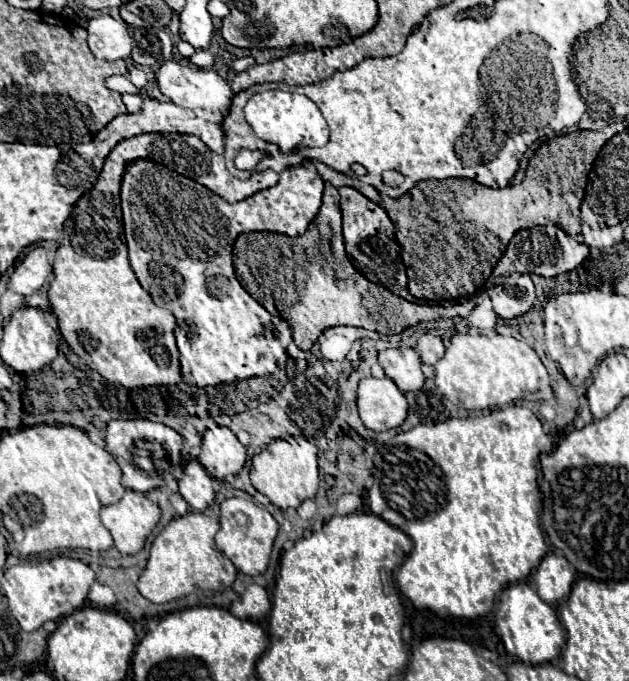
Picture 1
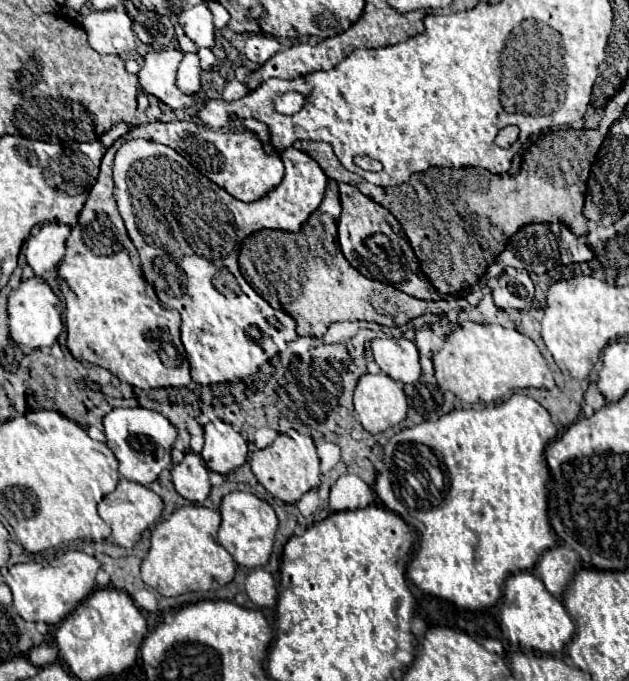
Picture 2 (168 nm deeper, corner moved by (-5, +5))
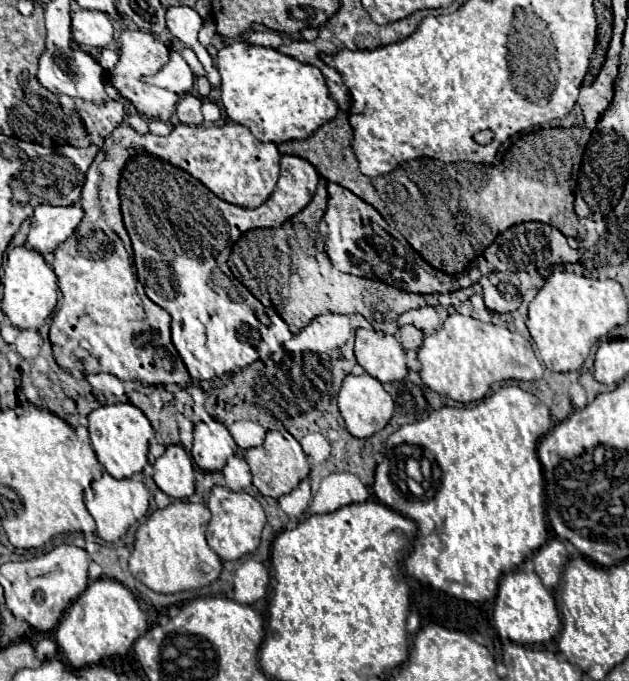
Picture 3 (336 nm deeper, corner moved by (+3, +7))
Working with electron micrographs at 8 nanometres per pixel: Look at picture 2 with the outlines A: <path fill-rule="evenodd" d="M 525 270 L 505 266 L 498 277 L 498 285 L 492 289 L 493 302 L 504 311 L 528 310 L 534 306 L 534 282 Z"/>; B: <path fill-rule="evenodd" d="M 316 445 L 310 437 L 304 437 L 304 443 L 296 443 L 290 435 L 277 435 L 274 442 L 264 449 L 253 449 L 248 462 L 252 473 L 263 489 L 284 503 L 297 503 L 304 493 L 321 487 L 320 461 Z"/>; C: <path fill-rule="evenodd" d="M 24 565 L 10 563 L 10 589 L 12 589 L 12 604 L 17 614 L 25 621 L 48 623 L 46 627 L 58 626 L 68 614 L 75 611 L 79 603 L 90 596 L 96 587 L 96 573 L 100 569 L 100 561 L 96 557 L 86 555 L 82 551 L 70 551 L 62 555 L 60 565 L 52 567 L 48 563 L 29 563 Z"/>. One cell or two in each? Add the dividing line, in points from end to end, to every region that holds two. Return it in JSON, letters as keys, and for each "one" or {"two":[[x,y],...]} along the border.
{"A":"one","B":"one","C":"one"}

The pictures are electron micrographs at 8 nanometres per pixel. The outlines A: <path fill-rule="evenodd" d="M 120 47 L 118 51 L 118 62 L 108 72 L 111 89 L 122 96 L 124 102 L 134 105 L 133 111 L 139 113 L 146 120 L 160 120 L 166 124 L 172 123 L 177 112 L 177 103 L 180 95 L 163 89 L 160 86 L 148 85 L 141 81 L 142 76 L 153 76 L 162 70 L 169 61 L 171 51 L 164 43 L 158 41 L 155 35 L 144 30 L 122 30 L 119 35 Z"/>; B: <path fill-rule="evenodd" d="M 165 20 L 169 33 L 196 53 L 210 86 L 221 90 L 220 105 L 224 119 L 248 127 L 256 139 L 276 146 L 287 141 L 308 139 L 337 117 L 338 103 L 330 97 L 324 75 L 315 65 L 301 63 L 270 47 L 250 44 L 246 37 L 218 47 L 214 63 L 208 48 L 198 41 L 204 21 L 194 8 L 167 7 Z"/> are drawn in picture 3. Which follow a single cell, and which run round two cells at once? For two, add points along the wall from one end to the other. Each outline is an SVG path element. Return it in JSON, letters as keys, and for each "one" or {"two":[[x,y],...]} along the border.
{"A":"one","B":{"two":[[215,63],[214,65],[220,78],[219,89]]}}

